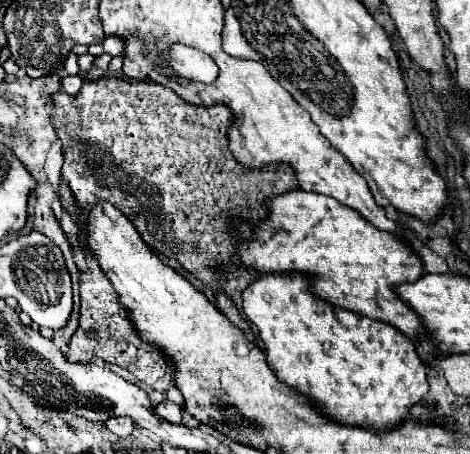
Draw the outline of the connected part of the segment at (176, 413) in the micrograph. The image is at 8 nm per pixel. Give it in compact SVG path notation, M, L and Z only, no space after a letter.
M162 400L162 402L156 406L156 412L158 412L164 420L168 420L168 422L172 422L172 424L180 424L180 420L182 420L182 408L180 408L178 404L170 402L170 400Z

